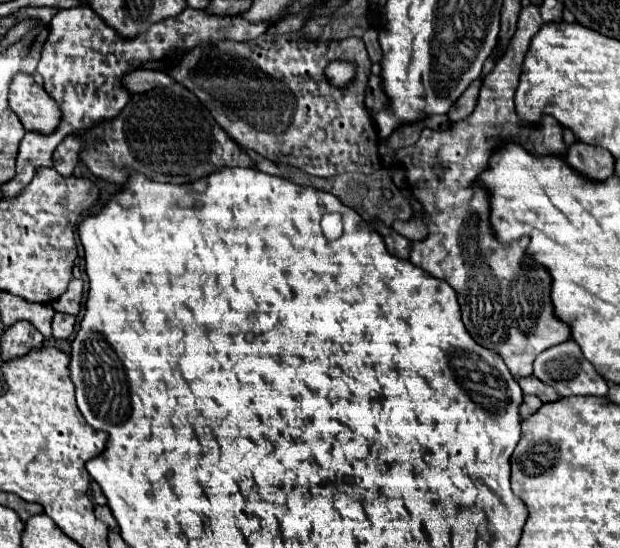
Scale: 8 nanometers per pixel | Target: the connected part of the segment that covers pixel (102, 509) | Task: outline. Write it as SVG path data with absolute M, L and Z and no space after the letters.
M97 506L97 508L95 508L95 514L97 514L99 520L103 520L105 524L109 524L111 530L119 532L119 526L117 526L117 522L115 522L115 518L113 518L113 514L111 514L111 510L109 510L107 506Z

